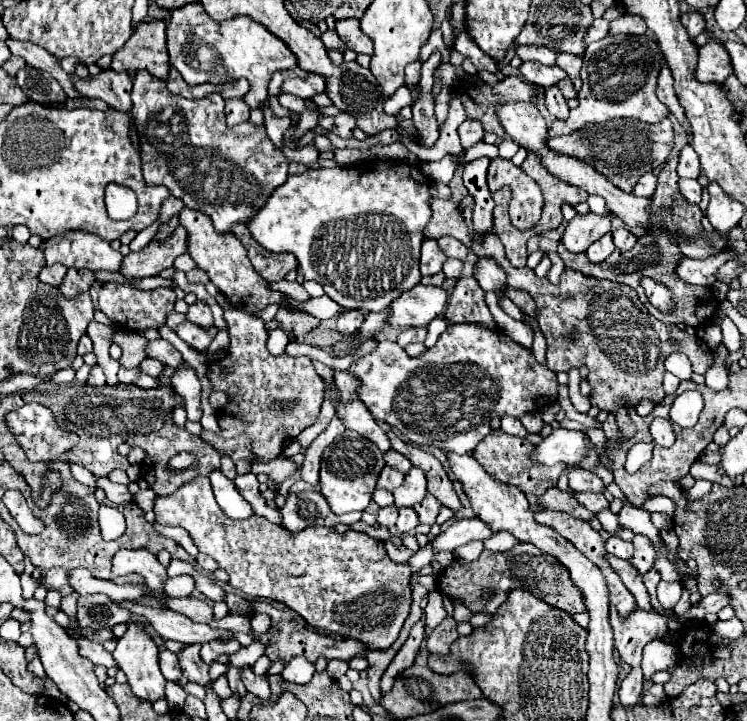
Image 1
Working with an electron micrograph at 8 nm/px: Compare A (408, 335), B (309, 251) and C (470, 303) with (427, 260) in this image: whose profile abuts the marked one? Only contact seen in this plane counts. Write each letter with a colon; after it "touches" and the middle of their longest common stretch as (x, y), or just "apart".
A: apart
B: touches (419, 258)
C: apart

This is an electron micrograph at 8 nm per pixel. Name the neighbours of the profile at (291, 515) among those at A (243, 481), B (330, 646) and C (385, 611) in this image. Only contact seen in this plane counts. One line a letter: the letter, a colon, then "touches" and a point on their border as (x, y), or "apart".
A: touches (281, 517)
B: apart
C: touches (305, 527)

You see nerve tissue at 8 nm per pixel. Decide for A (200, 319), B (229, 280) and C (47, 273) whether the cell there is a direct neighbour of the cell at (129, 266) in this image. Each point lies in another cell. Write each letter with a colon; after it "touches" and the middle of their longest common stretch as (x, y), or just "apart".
A: apart
B: touches (186, 236)
C: apart

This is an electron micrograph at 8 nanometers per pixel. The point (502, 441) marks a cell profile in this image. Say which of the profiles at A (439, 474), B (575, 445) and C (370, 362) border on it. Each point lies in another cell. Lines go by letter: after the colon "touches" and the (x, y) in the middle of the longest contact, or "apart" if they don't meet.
A: apart
B: touches (542, 464)
C: touches (480, 441)

